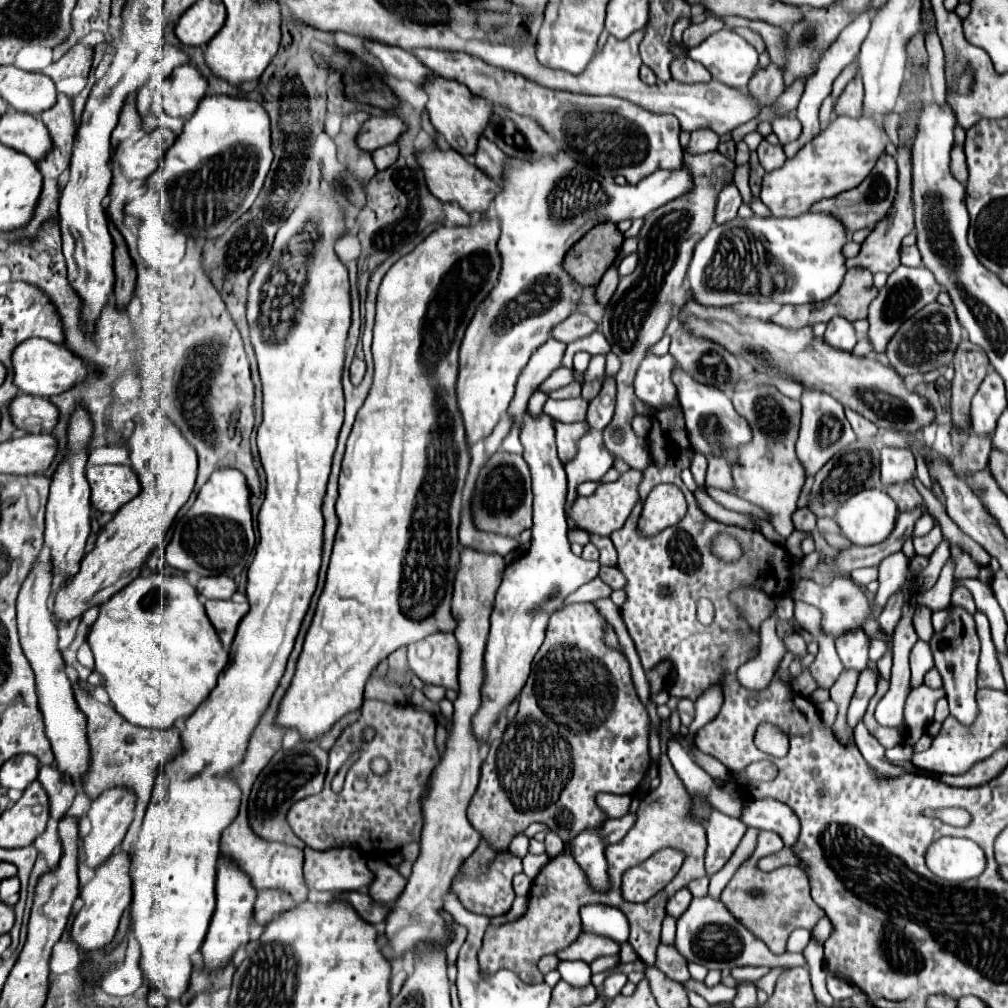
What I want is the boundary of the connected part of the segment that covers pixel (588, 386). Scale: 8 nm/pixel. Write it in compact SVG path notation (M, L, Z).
M602 376L602 378L598 378L598 380L593 382L583 383L581 391L582 397L587 401L594 399L602 388L602 382L604 382L604 378L606 378L606 376Z

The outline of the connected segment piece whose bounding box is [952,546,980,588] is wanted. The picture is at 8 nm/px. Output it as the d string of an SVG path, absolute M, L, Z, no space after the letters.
M952 546L952 560L954 560L954 588L964 578L978 578L980 566L962 546Z

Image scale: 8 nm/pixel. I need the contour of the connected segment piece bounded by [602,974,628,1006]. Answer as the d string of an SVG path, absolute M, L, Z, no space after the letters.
M608 974L606 976L606 980L604 980L604 986L602 986L602 996L604 996L604 1000L606 1000L606 1006L610 1004L610 1000L616 996L616 994L620 994L620 990L622 990L622 986L626 984L626 974Z

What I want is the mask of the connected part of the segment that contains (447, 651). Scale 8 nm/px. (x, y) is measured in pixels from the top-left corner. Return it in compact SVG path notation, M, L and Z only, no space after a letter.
M436 632L408 646L408 666L426 684L458 690L458 642L450 632Z

